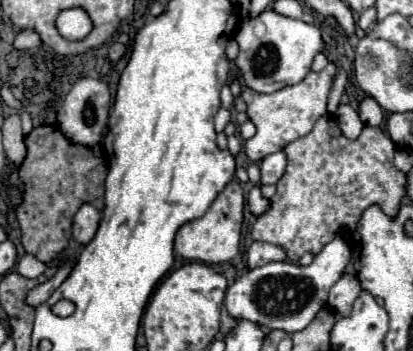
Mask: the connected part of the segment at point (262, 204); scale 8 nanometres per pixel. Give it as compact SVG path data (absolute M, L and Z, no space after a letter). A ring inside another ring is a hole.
M254 186L248 194L248 206L254 216L262 216L270 208L270 200L266 200L260 192L260 186Z

